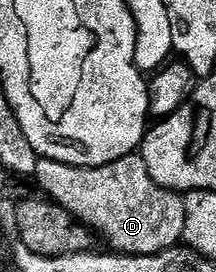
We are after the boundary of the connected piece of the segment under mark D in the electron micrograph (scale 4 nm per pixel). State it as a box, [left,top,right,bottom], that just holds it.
[33,152,186,255]

